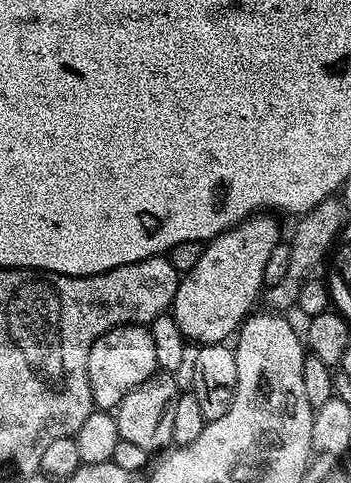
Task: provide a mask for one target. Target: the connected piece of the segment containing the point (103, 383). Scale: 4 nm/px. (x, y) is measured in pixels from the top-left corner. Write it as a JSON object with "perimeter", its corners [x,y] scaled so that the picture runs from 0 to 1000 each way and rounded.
{"perimeter":[[[333,673],[262,710],[262,727],[251,727],[251,793],[262,801],[262,826],[271,841],[291,851],[322,851],[336,845],[342,826],[376,810],[376,801],[399,801],[410,785],[453,770],[444,752],[444,710],[433,710],[433,694],[413,673]]]}

